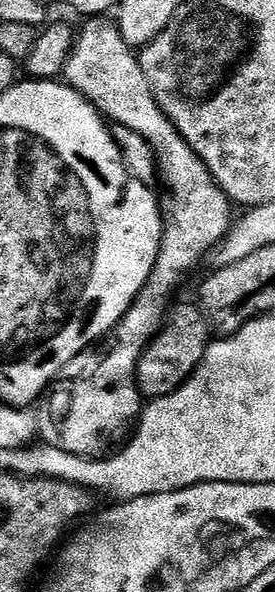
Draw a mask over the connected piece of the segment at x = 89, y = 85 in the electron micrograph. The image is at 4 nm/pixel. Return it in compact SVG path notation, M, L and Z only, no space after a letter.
M91 17L84 23L87 24L83 28L78 28L75 48L71 51L62 78L68 87L85 96L98 109L99 114L112 124L125 125L133 129L133 133L141 133L141 137L149 141L155 154L158 182L163 182L163 195L161 191L163 243L159 246L159 256L154 269L151 270L150 280L131 304L131 308L123 314L123 320L98 343L85 348L77 357L73 357L73 361L69 361L63 374L50 388L51 404L44 411L38 412L39 435L44 444L61 449L70 455L99 457L112 450L112 443L123 437L125 439L132 425L140 418L143 398L137 382L139 362L149 344L163 330L163 324L169 314L167 298L178 289L183 275L189 274L202 259L204 262L230 231L233 224L233 214L231 215L233 204L227 198L227 194L215 184L215 178L211 176L201 157L193 153L193 149L179 136L178 129L167 118L167 114L160 109L159 102L155 100L149 81L139 64L139 56L121 37L118 22L111 17Z

